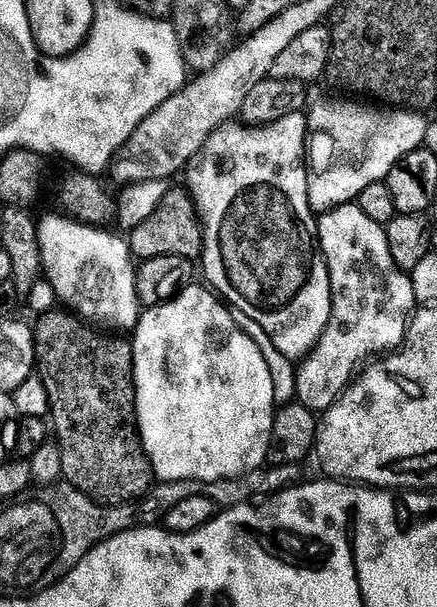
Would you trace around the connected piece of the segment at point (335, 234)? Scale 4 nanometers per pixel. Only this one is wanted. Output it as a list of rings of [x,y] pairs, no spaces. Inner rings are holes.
[[[354,203],[333,207],[318,219],[318,245],[330,270],[334,314],[316,353],[309,356],[307,367],[297,372],[296,399],[309,411],[324,413],[350,387],[361,359],[397,352],[405,344],[416,300],[410,275],[392,261],[385,226],[372,221]]]

